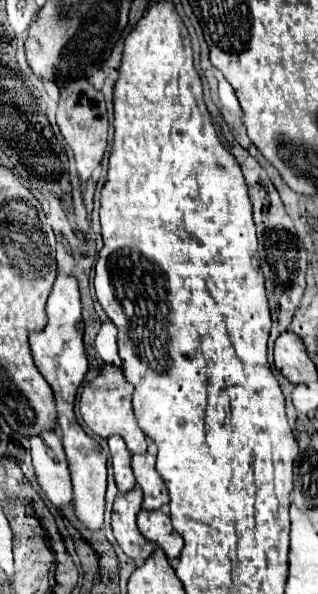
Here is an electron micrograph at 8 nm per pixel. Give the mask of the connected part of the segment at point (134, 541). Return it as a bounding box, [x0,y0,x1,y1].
[111,486,157,562]

